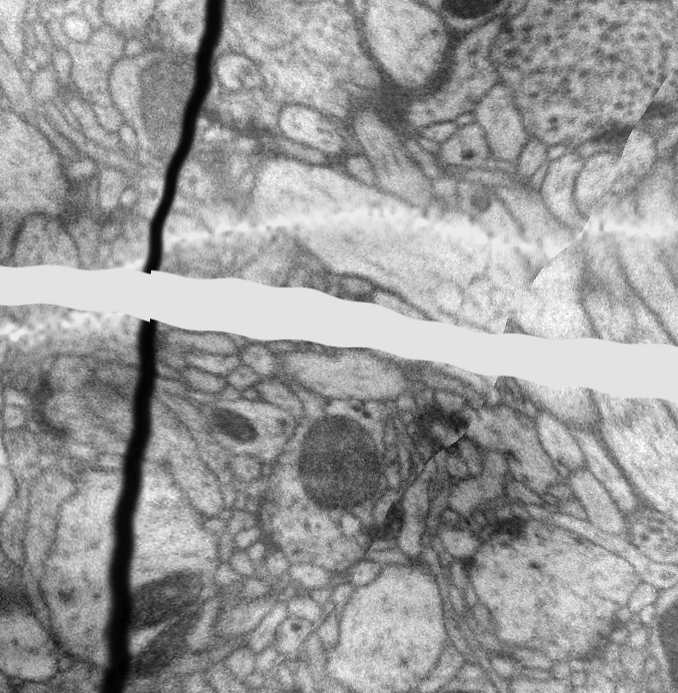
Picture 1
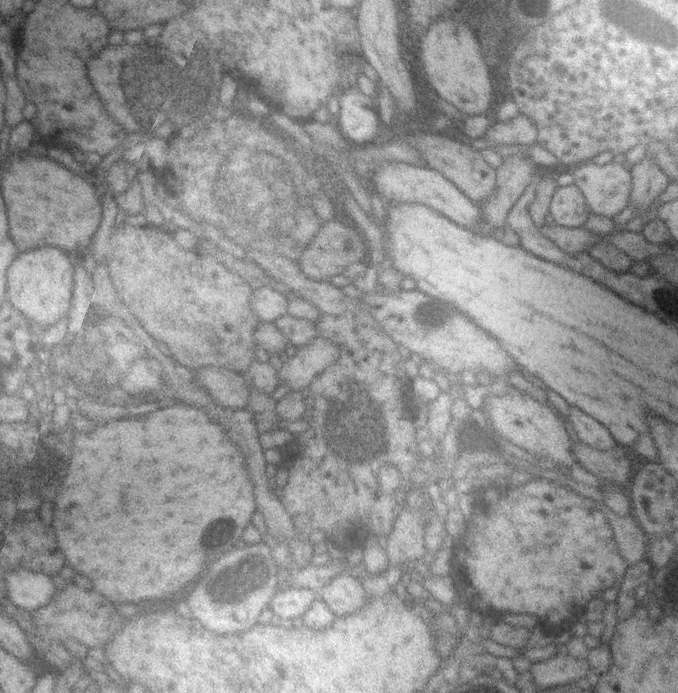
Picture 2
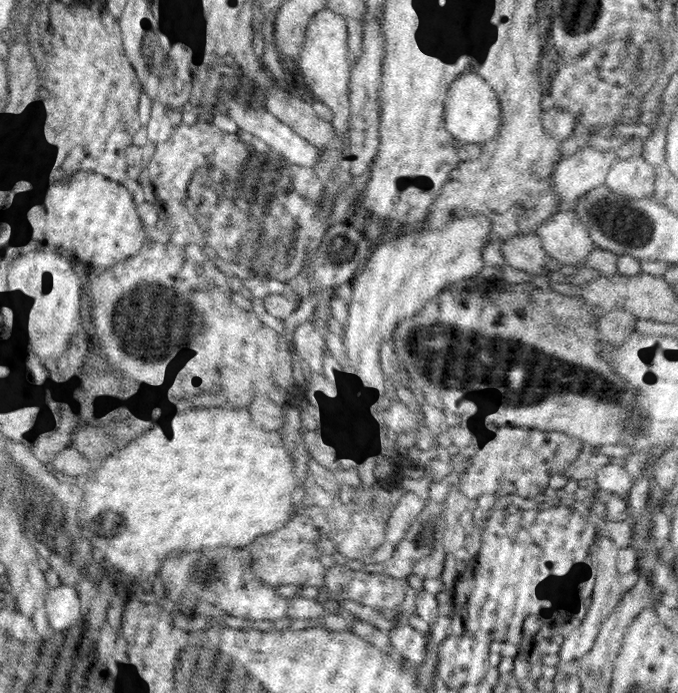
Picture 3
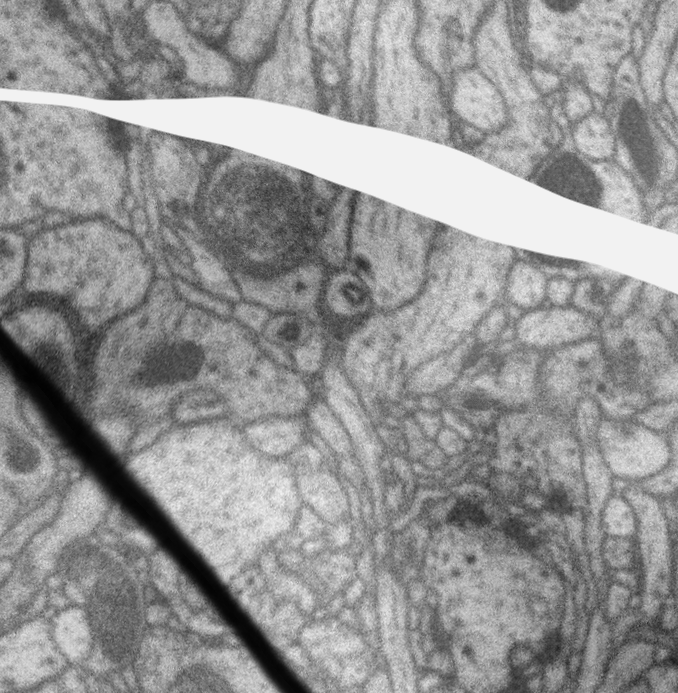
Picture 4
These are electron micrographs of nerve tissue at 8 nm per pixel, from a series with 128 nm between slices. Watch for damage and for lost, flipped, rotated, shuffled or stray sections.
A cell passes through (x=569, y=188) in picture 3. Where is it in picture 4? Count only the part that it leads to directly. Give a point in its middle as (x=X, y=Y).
(x=578, y=102)

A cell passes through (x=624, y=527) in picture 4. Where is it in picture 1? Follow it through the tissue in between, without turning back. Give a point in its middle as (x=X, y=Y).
(x=560, y=445)

